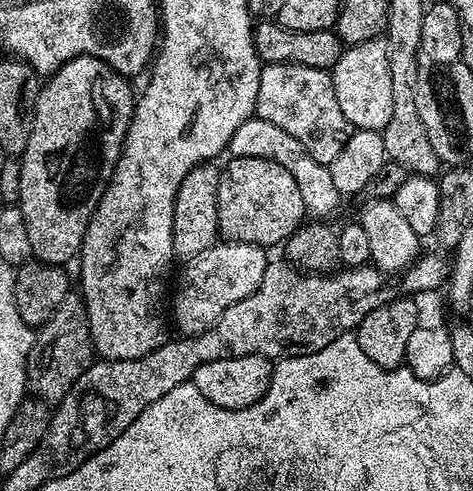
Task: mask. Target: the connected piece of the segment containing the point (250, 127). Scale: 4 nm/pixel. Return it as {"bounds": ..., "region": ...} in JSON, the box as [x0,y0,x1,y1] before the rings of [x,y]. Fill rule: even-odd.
{"bounds":[228,116,340,219],"region":[[[257,116],[244,120],[244,124],[240,124],[236,132],[232,132],[228,154],[230,158],[263,158],[280,164],[280,168],[285,168],[292,175],[292,180],[296,180],[296,188],[300,188],[300,197],[303,198],[307,211],[315,219],[329,219],[329,214],[338,206],[340,193],[332,180],[329,165],[312,160],[312,156],[308,156],[300,140],[296,140],[296,136],[288,136],[284,128],[276,128],[272,120],[264,120]]]}

